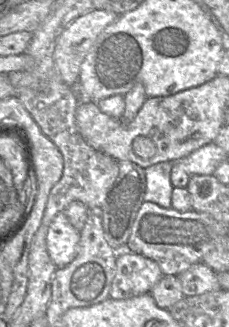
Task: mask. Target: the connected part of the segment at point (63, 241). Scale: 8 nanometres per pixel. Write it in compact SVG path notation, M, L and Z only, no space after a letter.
M64 212L52 220L46 237L47 251L57 268L69 264L77 255L80 231L70 223Z

